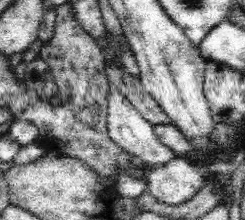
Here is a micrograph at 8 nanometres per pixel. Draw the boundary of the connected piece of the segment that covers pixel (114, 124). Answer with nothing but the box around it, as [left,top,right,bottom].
[106,91,176,170]

